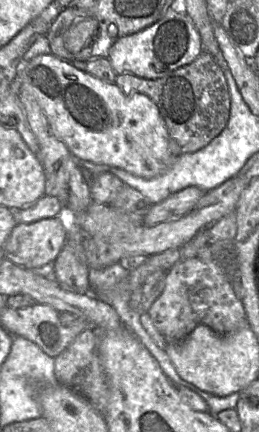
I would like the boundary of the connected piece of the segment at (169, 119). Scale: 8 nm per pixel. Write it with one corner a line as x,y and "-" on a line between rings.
202,51
191,63
179,67
157,79
145,79
130,73
116,74
115,84
125,93
140,93
147,96
157,106
164,120
169,149
174,156
196,152
207,146
226,127
230,117
230,93
221,67
207,51

